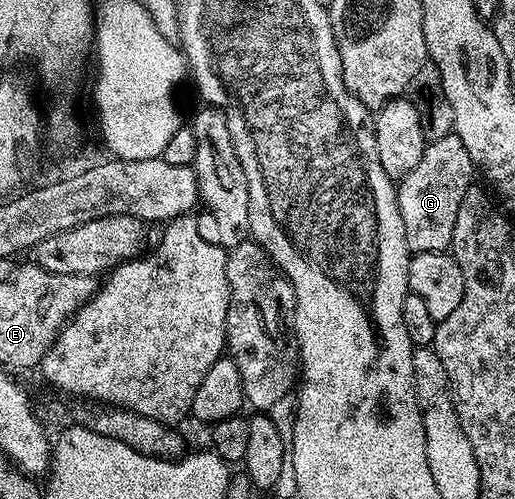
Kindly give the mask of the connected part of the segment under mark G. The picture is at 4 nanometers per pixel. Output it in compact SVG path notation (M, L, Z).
M455 133L438 137L438 141L425 146L418 165L410 169L399 180L396 188L398 209L402 213L402 225L406 229L406 245L412 253L447 252L454 237L454 221L458 217L458 208L462 197L474 185L474 168L466 145L462 145Z

